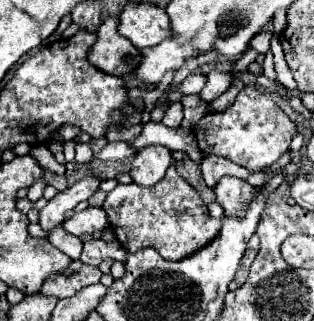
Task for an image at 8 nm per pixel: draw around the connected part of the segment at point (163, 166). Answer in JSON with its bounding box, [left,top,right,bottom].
[130,146,172,186]

